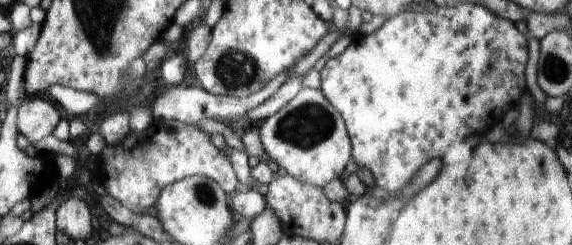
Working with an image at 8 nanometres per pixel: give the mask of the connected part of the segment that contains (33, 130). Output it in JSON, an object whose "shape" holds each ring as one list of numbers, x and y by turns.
{"shape":[[45,95,29,97,24,103,18,103,17,108,17,131,25,135,31,144,51,135,63,117,49,101,45,101]]}

